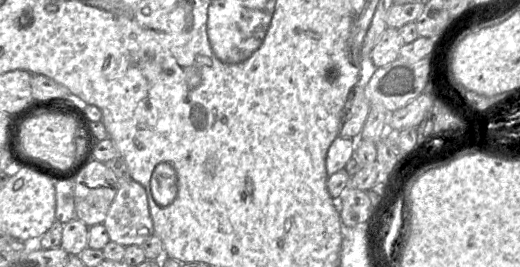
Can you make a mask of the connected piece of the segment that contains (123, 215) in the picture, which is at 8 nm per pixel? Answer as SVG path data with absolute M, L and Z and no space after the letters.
M134 180L120 184L103 224L111 241L124 247L142 246L154 234L153 220L145 188Z

